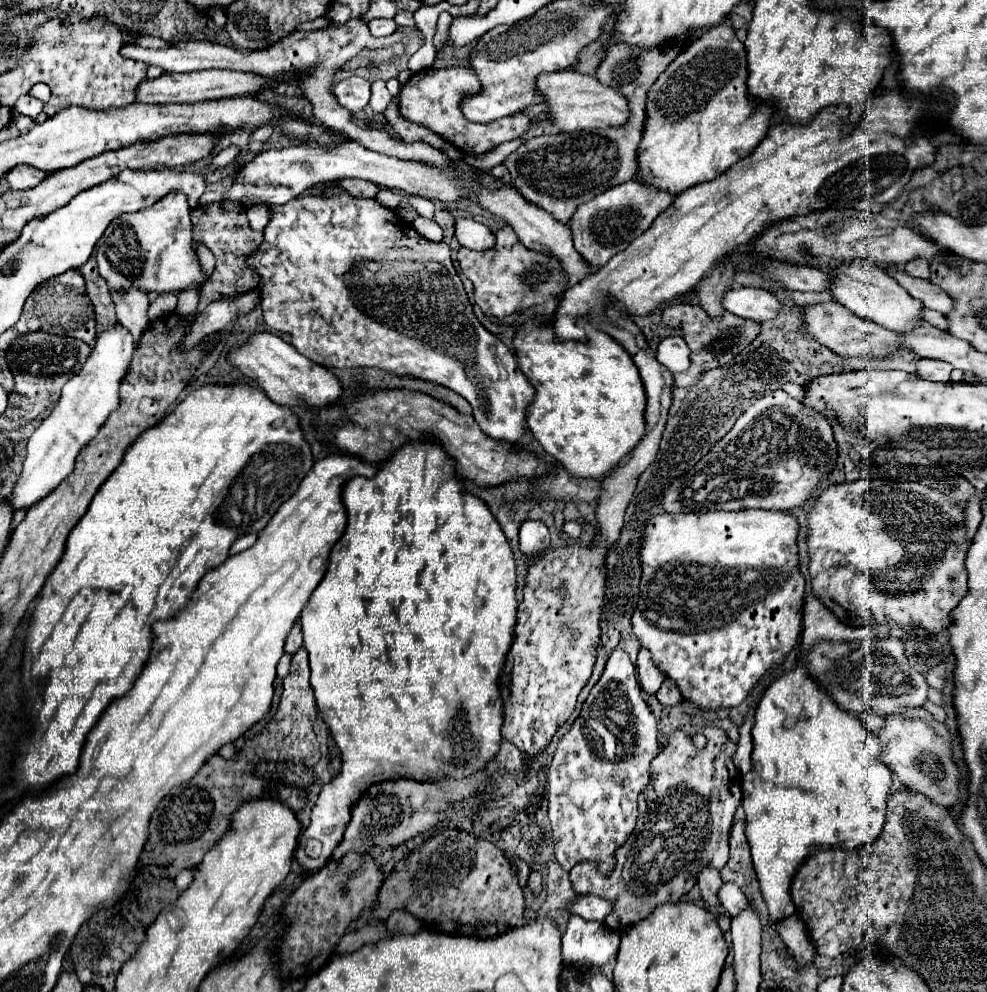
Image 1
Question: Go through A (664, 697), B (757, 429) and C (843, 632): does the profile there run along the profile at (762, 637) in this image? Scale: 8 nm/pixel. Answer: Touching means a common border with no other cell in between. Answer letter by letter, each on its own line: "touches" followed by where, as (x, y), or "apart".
A: touches (677, 687)
B: touches (726, 510)
C: touches (801, 622)

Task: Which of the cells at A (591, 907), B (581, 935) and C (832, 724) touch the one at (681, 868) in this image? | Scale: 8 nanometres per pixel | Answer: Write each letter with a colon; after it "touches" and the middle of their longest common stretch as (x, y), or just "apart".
A: touches (603, 898)
B: touches (611, 928)
C: touches (740, 789)

